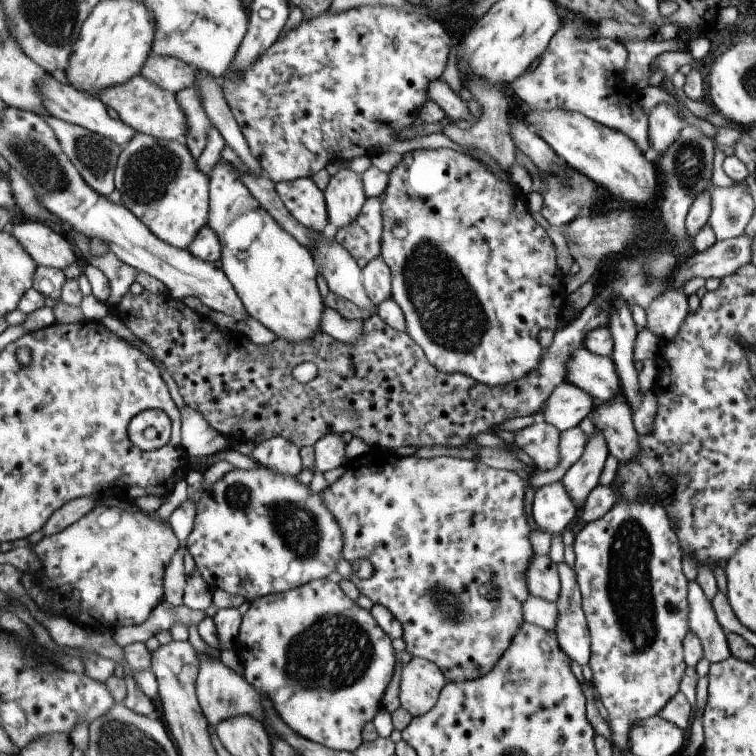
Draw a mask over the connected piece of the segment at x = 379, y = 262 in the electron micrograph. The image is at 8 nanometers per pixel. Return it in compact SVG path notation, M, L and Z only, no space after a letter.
M380 257L373 260L362 270L364 288L375 307L393 298L393 276L385 260Z

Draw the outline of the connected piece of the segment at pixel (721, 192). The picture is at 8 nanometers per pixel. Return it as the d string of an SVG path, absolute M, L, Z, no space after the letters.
M709 186L710 214L707 225L716 241L739 237L754 212L750 192L743 186L719 188Z

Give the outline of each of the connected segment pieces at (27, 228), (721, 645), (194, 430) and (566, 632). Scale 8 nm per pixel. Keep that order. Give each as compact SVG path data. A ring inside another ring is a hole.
M22 219L9 226L12 236L19 239L25 251L36 260L38 266L67 268L75 263L77 256L73 246L69 244L69 237L57 234L43 222Z
M695 580L688 583L688 606L689 632L699 640L700 646L702 647L702 656L707 659L710 664L722 662L730 657L725 632L717 623L710 600L702 594L701 588Z
M190 405L180 411L182 421L182 444L191 459L209 458L231 448L231 442L217 433L205 419Z
M567 562L558 564L561 594L557 602L558 624L556 627L561 649L581 667L590 665L592 635L582 604L578 575Z

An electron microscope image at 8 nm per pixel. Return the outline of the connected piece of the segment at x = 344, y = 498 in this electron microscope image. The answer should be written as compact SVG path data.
M376 446L371 448L370 452L351 460L345 469L343 476L329 485L321 494L344 531L344 559L351 563L355 560L368 560L374 566L374 574L368 580L356 579L361 594L368 597L374 605L389 608L404 627L403 640L406 651L412 654L412 657L420 657L437 664L448 681L473 681L490 674L512 646L515 636L526 622L524 604L531 595L528 573L536 558L533 544L531 544L534 528L531 528L529 524L527 510L525 513L523 511L527 481L524 482L523 478L514 471L495 469L476 459L463 460L463 458L451 458L451 456L433 459L415 458L412 455L400 457L391 450Z

